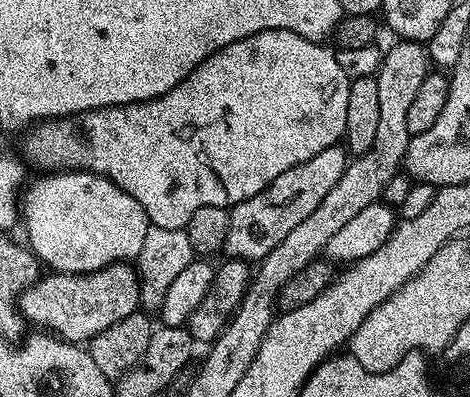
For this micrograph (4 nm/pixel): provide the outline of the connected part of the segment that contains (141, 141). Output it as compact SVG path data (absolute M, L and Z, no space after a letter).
M285 30L259 31L257 34L229 42L216 54L210 54L179 85L158 98L146 102L133 102L128 106L105 106L102 110L85 110L81 114L71 114L67 118L50 118L36 123L24 135L24 137L26 136L26 159L24 158L24 161L30 167L32 167L31 165L38 166L41 172L88 170L90 174L103 176L119 188L123 188L123 192L127 192L127 196L131 196L138 202L150 223L158 225L159 228L184 230L188 227L191 216L195 216L195 212L199 212L199 208L204 206L232 208L235 204L263 192L263 188L267 188L271 184L271 180L275 180L275 176L283 176L283 172L287 172L287 168L295 168L299 164L311 160L311 156L319 156L319 152L338 145L345 138L347 96L349 95L351 79L339 66L336 53L333 50L329 51L327 46Z

